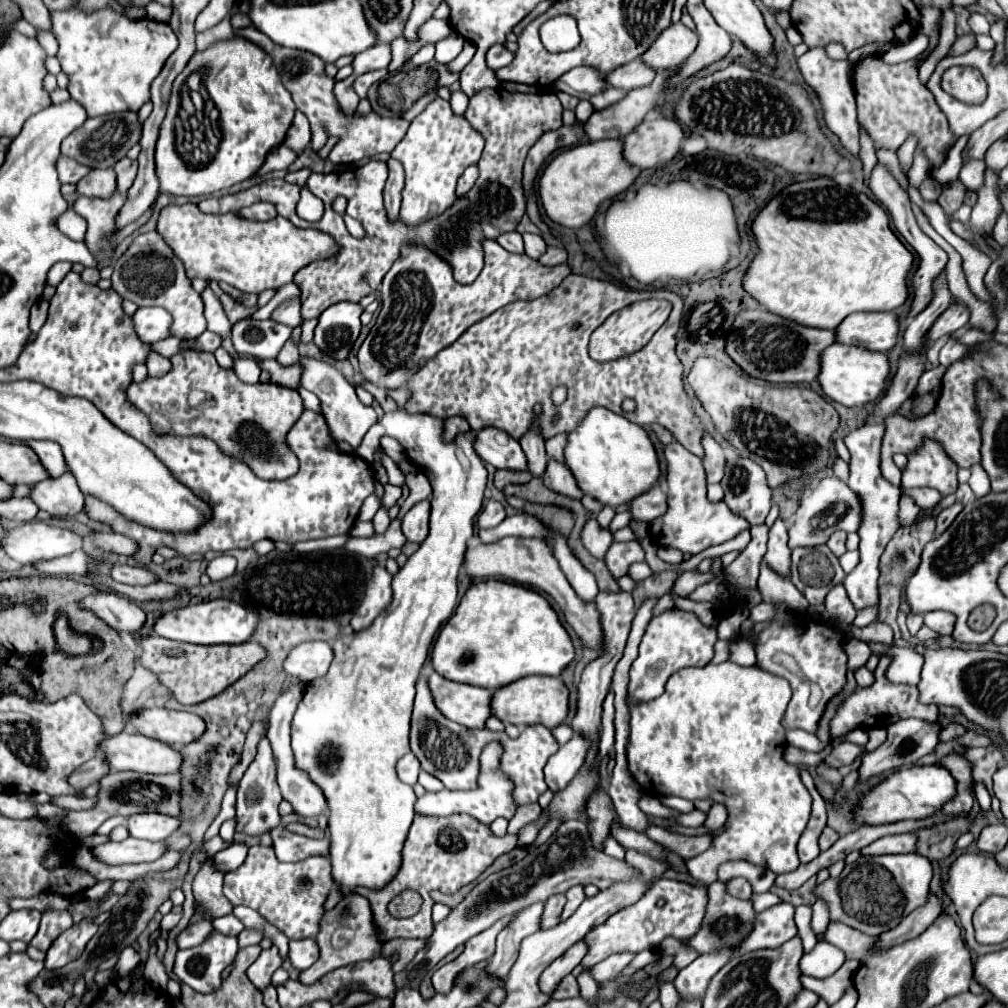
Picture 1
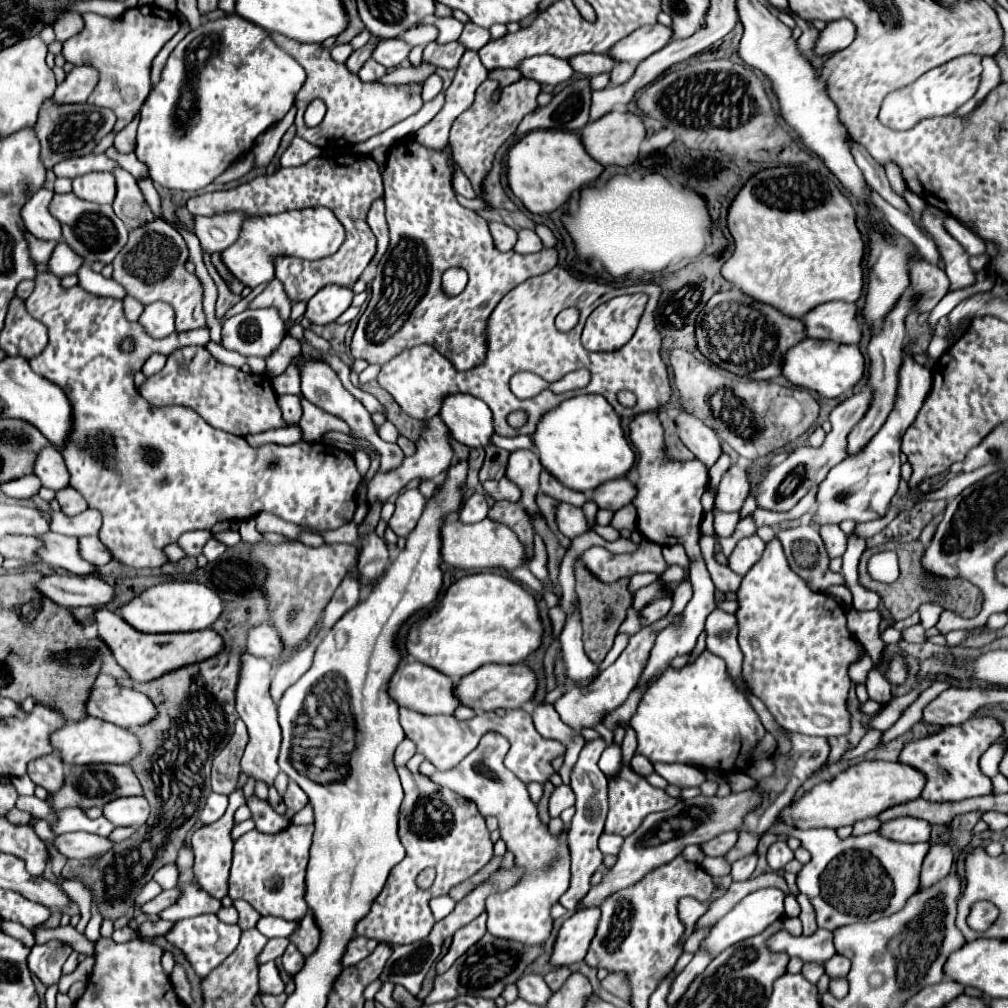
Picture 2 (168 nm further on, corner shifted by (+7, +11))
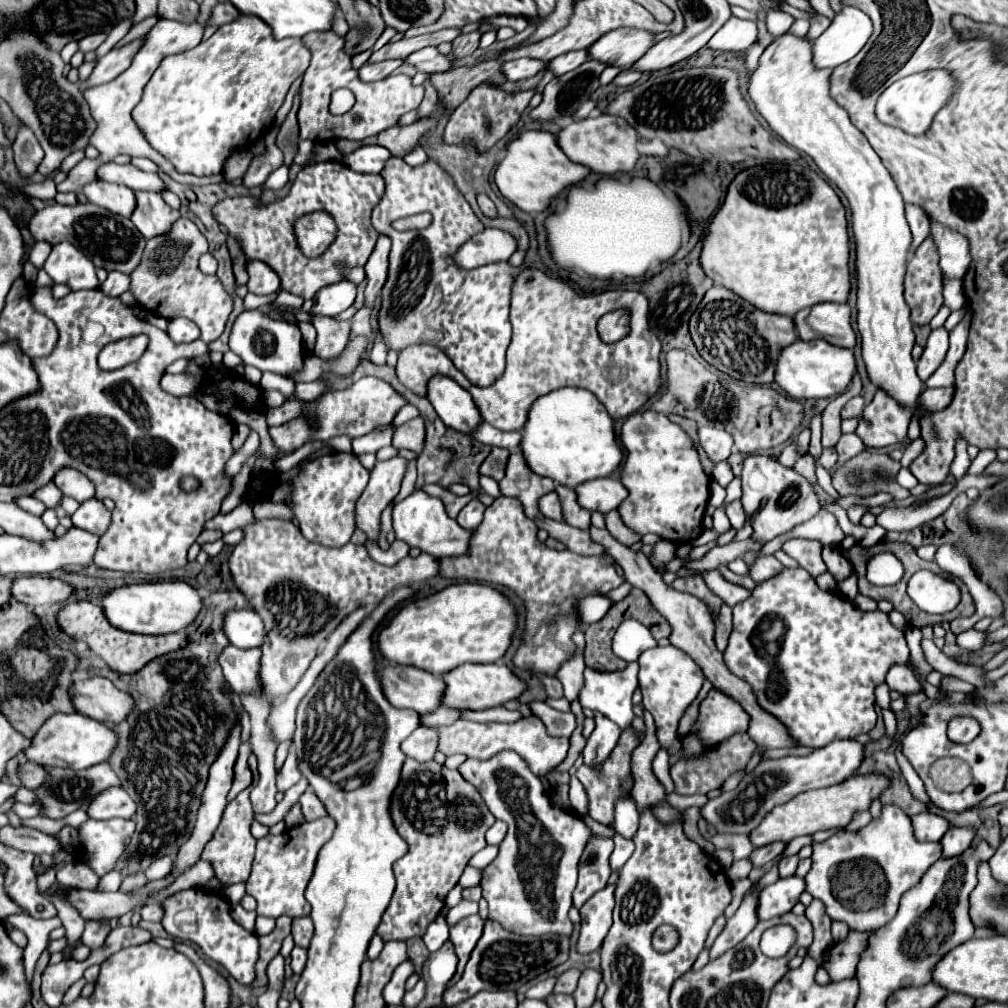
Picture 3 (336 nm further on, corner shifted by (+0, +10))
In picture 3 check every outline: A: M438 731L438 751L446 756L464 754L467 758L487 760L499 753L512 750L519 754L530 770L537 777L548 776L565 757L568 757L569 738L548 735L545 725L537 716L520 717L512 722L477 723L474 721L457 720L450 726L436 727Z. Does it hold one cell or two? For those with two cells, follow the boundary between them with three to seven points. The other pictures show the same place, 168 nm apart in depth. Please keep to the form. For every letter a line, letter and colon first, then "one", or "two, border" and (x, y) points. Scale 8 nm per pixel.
A: one

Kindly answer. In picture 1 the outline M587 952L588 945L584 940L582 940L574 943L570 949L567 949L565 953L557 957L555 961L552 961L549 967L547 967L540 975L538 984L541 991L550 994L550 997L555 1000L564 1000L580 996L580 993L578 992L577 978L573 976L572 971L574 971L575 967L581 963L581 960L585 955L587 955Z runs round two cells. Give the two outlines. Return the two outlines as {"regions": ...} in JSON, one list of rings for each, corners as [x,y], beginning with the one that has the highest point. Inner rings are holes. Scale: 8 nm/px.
{"regions":[[[[582,940],[574,943],[570,949],[567,949],[555,961],[552,961],[549,967],[540,975],[538,984],[541,991],[547,994],[553,993],[557,984],[561,983],[562,979],[567,975],[572,974],[572,971],[581,963],[587,952],[588,945]]],[[[573,974],[564,977],[561,983],[558,983],[550,997],[555,1000],[564,1000],[580,996],[578,992],[577,978]]]]}

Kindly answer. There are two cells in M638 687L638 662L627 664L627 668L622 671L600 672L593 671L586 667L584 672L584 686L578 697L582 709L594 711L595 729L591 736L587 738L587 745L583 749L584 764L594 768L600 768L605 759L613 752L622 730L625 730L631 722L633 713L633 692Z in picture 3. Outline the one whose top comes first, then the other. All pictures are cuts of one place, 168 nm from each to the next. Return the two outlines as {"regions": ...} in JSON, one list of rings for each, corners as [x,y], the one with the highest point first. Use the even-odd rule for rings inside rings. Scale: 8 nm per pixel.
{"regions":[[[[638,662],[627,664],[627,668],[622,671],[600,672],[593,671],[590,667],[586,667],[584,672],[584,686],[578,697],[582,709],[598,712],[606,715],[617,724],[621,730],[625,730],[631,722],[635,713],[633,713],[633,692],[638,687]]],[[[594,712],[595,729],[587,738],[587,745],[583,749],[584,764],[600,768],[605,759],[613,752],[622,730],[611,719],[598,712]]]]}

